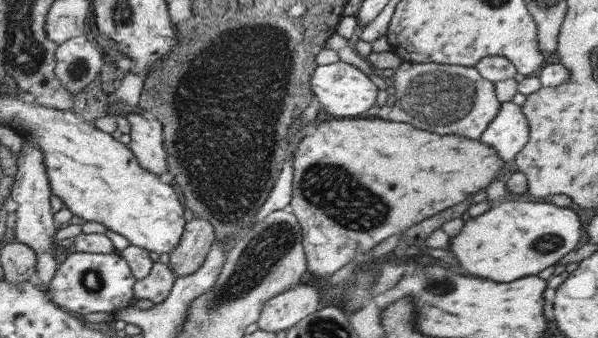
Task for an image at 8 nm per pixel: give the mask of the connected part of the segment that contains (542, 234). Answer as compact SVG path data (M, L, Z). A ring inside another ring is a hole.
M509 197L488 213L468 221L462 235L454 237L452 251L462 261L462 267L478 277L510 283L538 275L540 271L564 259L582 239L580 219L574 211L547 201L512 200Z

